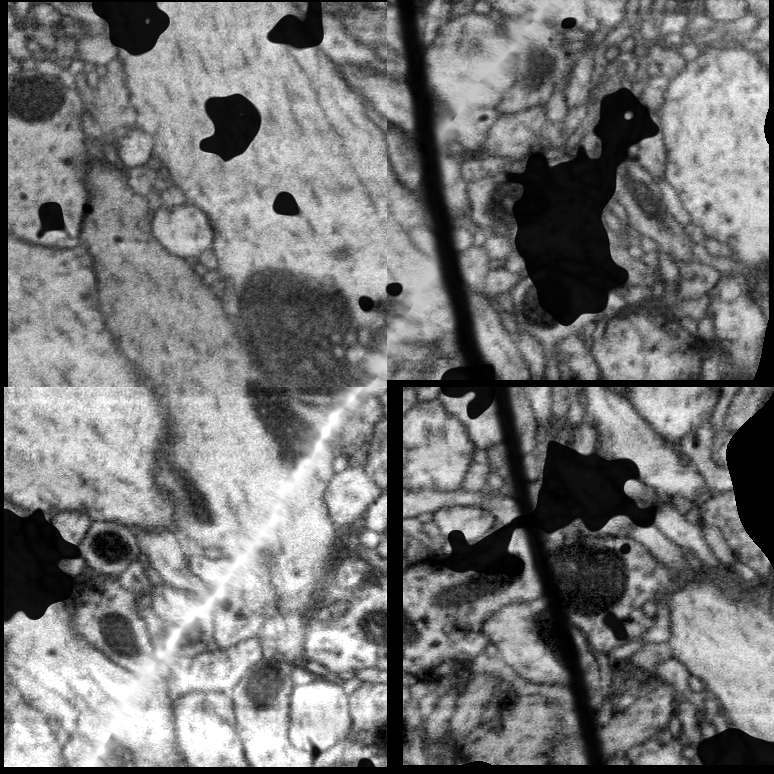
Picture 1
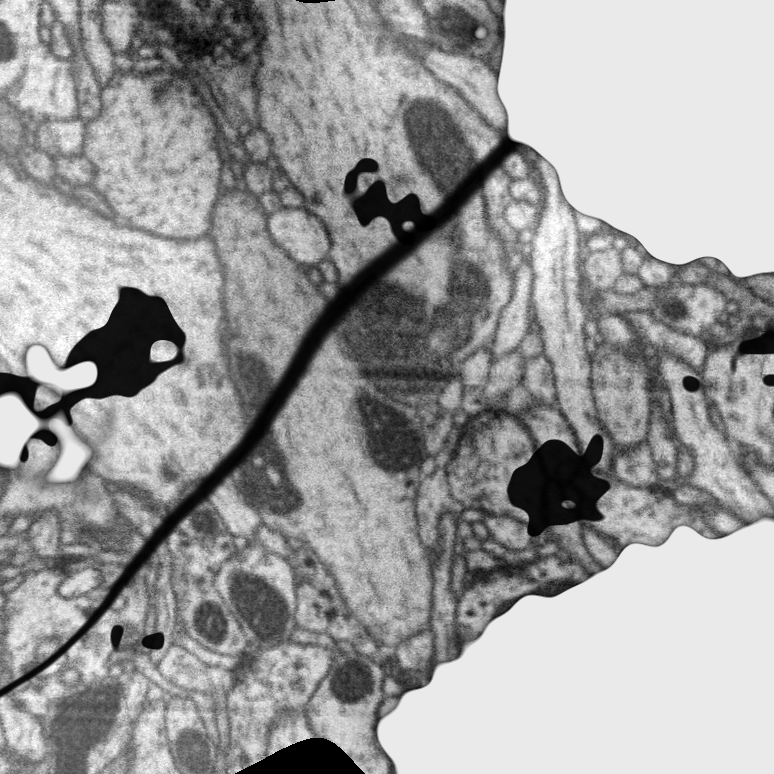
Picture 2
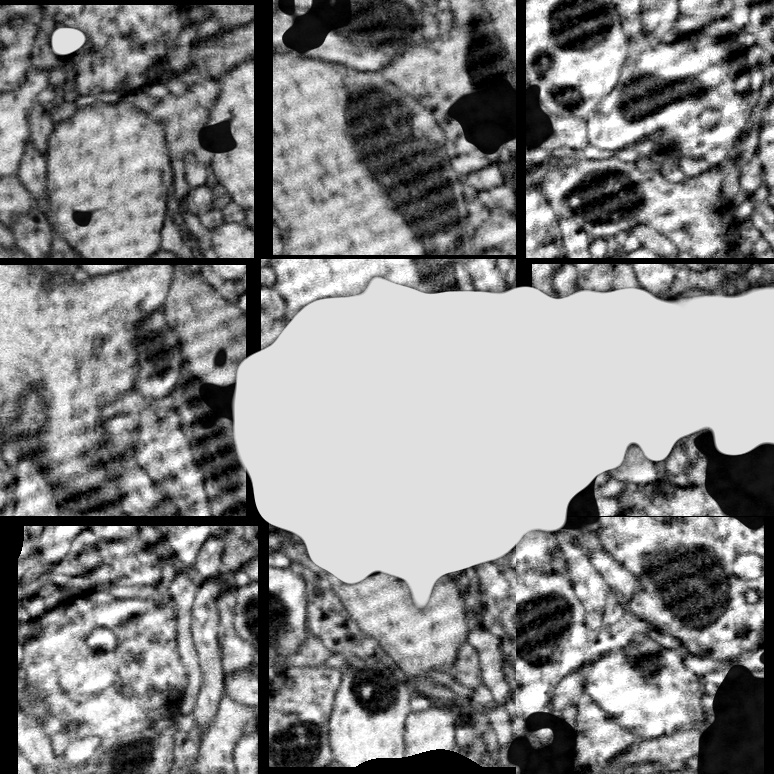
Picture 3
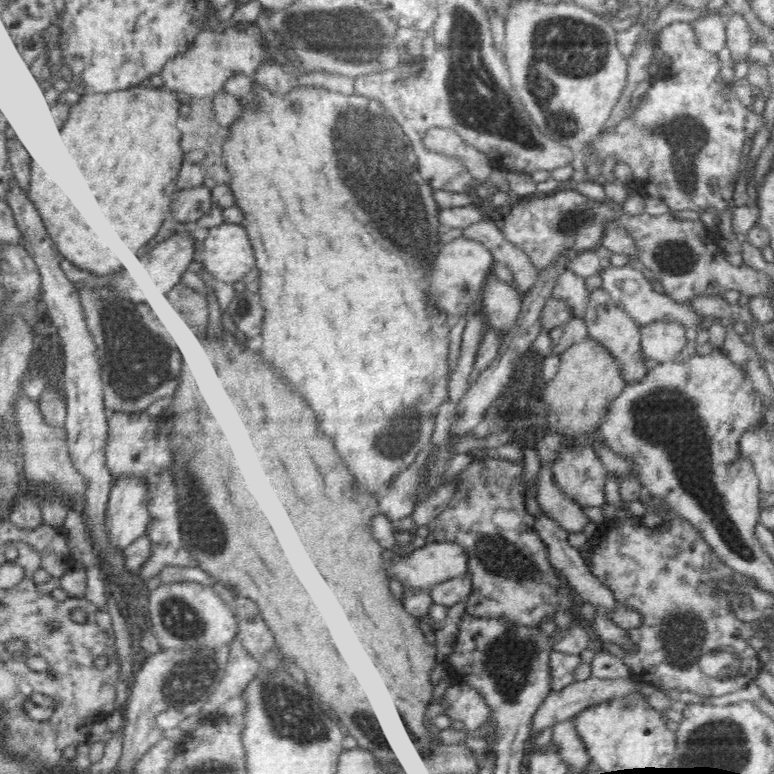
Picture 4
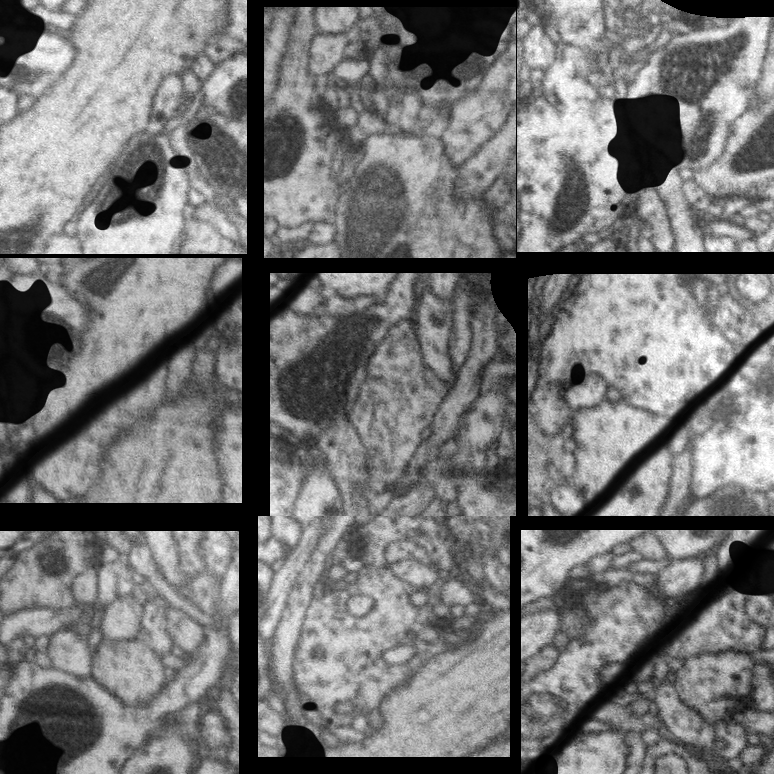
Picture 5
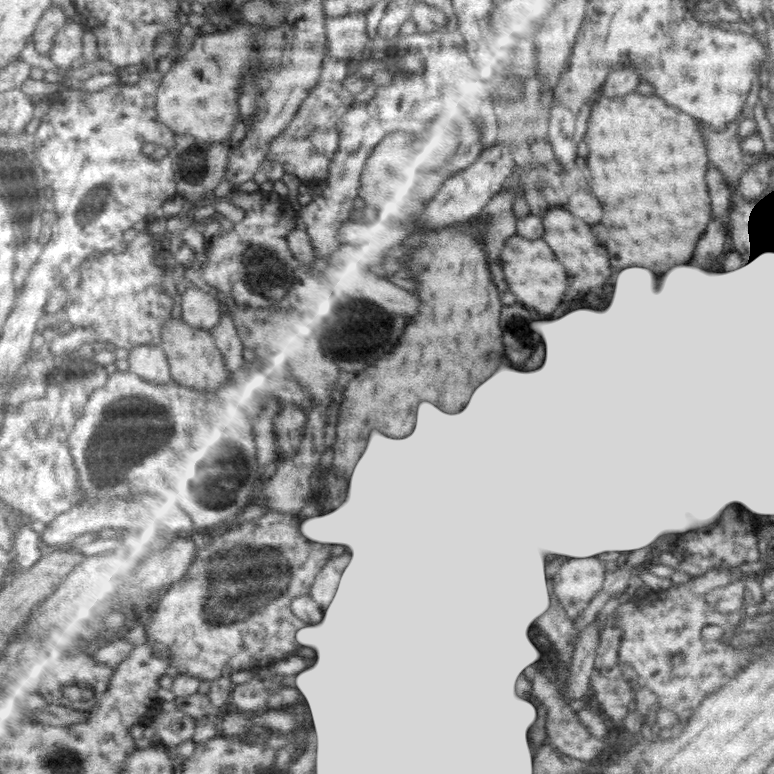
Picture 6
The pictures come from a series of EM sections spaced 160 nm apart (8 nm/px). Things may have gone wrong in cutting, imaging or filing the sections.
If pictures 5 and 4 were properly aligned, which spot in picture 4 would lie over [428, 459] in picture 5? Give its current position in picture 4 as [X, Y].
[26, 428]

